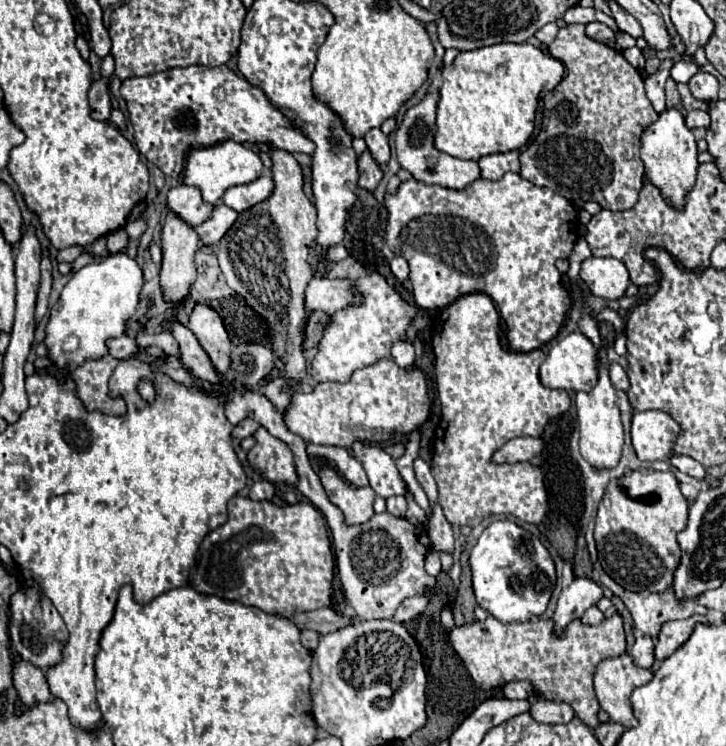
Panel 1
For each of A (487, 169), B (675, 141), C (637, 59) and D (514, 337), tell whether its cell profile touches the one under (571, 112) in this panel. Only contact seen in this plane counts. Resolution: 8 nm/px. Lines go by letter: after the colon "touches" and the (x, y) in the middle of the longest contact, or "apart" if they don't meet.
A: touches (520, 162)
B: touches (641, 144)
C: touches (630, 64)
D: touches (546, 187)

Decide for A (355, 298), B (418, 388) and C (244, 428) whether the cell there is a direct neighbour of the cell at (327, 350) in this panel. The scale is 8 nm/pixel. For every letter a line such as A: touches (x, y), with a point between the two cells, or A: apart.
A: touches (353, 305)
B: touches (353, 371)
C: apart

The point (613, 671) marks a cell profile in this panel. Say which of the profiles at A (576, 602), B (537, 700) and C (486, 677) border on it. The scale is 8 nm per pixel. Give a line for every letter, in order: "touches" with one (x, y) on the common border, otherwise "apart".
A: apart
B: apart
C: touches (595, 673)

